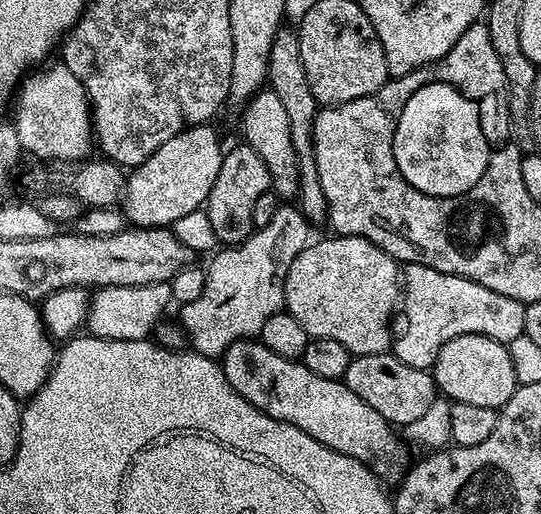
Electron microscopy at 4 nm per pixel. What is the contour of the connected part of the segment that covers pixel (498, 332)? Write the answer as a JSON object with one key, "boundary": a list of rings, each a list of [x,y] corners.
{"boundary":[[[408,263],[403,270],[403,310],[405,327],[394,337],[391,353],[411,368],[429,370],[437,359],[439,348],[455,336],[482,334],[496,342],[509,343],[523,334],[525,303],[499,296],[470,278],[439,272],[423,264]]]}

